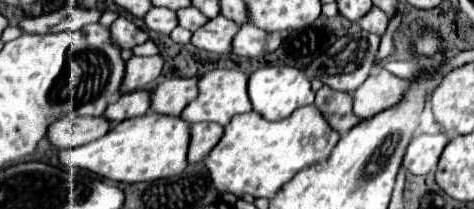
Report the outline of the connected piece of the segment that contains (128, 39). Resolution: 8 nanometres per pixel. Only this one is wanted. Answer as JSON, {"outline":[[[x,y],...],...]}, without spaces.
{"outline":[[[119,17],[111,25],[111,41],[117,49],[133,49],[135,45],[141,45],[147,41],[147,33],[135,27],[135,23],[127,17]]]}

